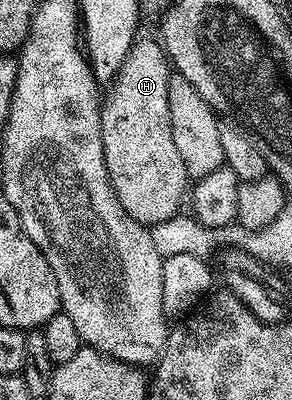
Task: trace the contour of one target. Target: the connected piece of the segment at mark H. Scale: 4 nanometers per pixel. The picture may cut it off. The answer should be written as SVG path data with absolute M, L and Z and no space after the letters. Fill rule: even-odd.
M136 38L129 49L121 69L111 80L101 103L99 116L103 130L103 148L105 149L105 165L111 178L113 189L117 193L117 201L138 223L154 225L161 221L169 221L180 214L185 196L189 191L189 176L185 169L185 161L177 154L177 145L173 142L173 129L169 125L169 81L173 68L167 58L163 44L158 38Z

